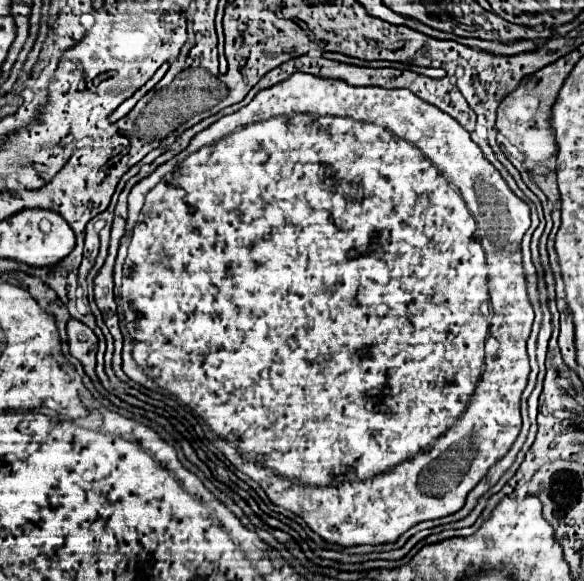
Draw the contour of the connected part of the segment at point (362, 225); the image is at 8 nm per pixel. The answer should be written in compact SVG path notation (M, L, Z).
M303 72L291 74L287 80L267 90L261 90L241 110L219 118L209 128L195 134L183 152L173 156L169 162L161 164L153 174L149 174L147 178L143 178L131 188L129 216L127 216L127 228L125 228L127 232L120 241L113 272L114 294L118 297L121 287L125 328L131 338L131 342L123 342L123 372L131 376L133 382L149 390L167 392L167 394L171 392L171 396L175 394L179 400L183 400L183 404L187 404L197 416L201 416L211 426L215 434L213 436L209 434L209 438L225 454L225 458L237 470L241 470L251 480L255 480L275 506L287 508L293 514L301 516L305 524L323 540L339 546L397 542L397 538L405 534L411 526L423 520L435 520L461 510L467 494L489 472L489 468L509 452L509 448L519 436L519 430L521 430L519 400L527 386L527 376L529 376L527 340L533 324L533 308L527 300L525 274L521 266L521 238L527 232L529 224L531 224L529 206L513 194L513 190L503 180L499 170L483 156L481 148L469 138L467 130L455 118L441 112L437 106L431 106L429 102L415 98L415 94L411 94L411 90L407 88L387 90L379 86L351 86L343 80L321 78L321 76L311 76Z

